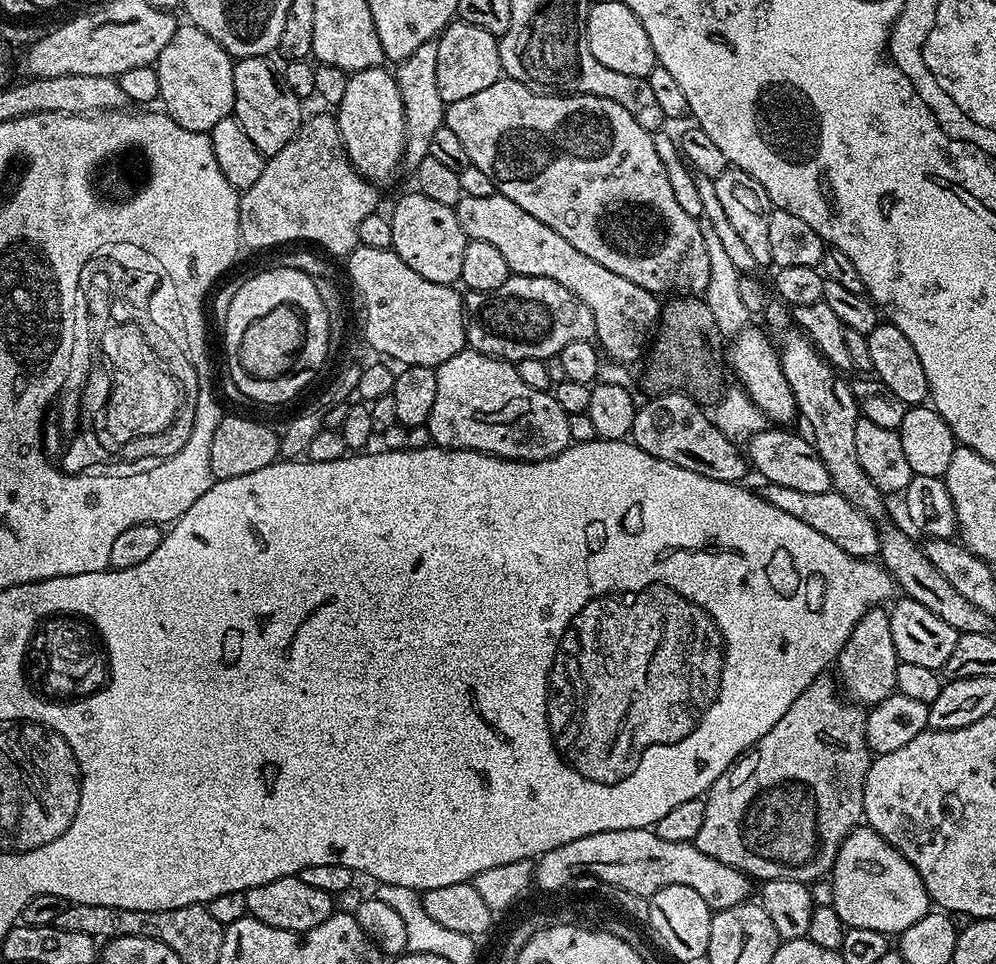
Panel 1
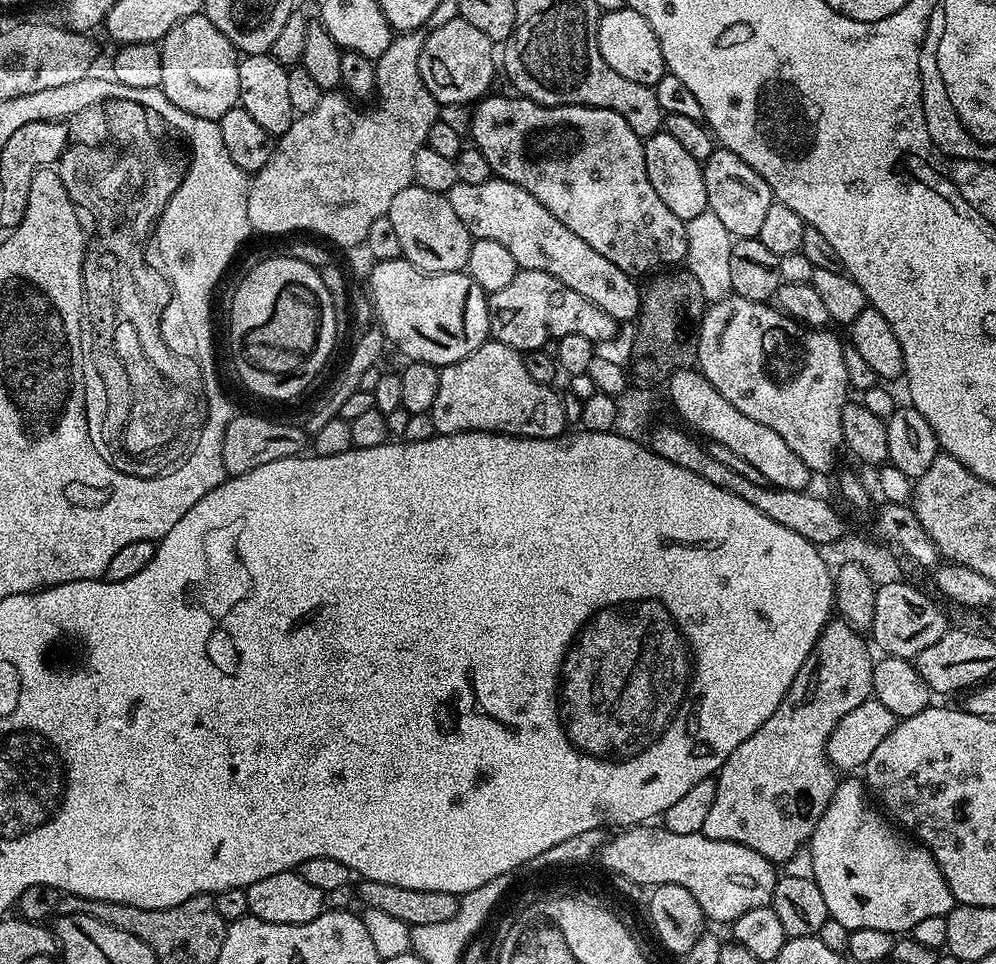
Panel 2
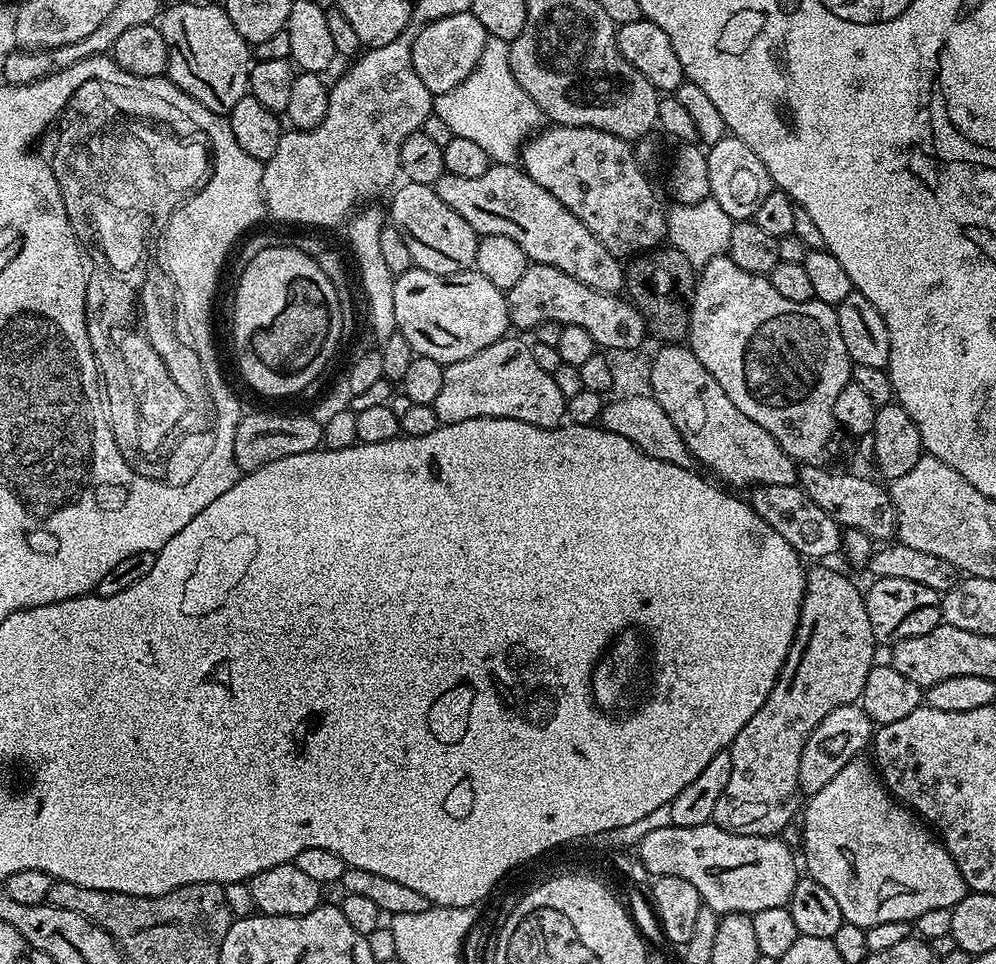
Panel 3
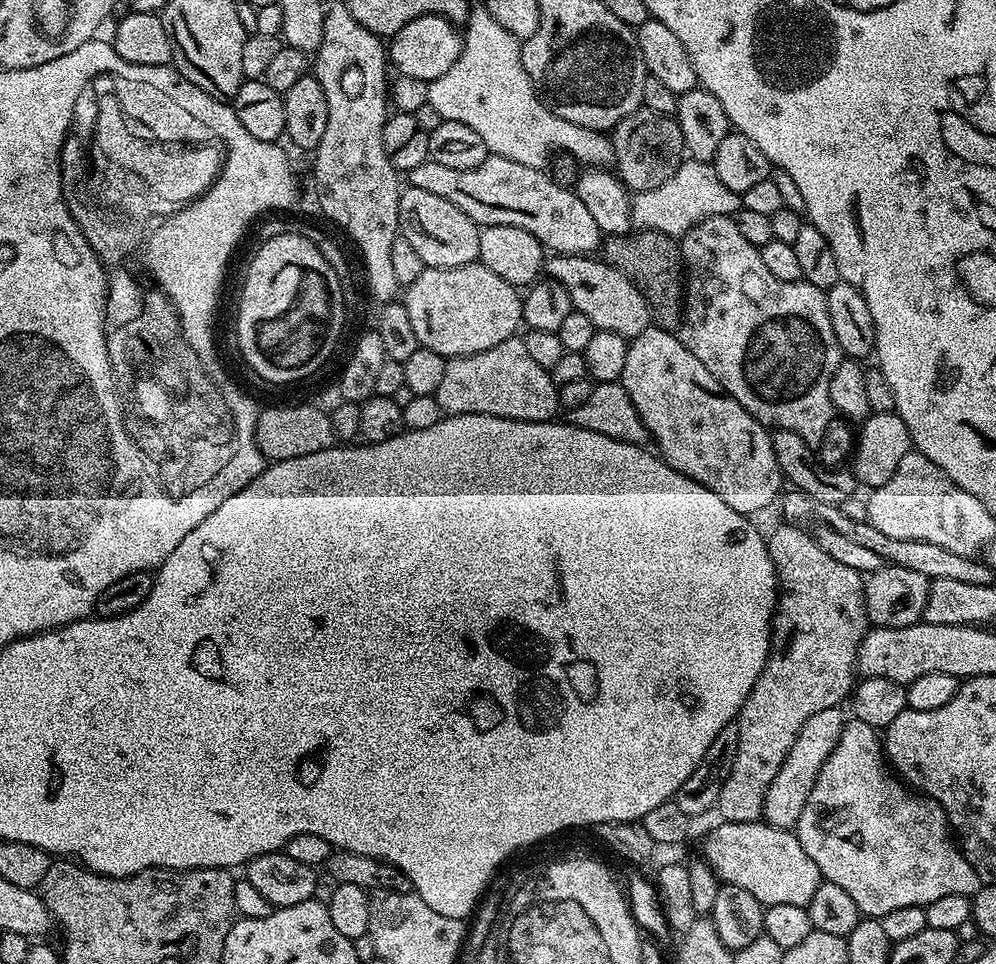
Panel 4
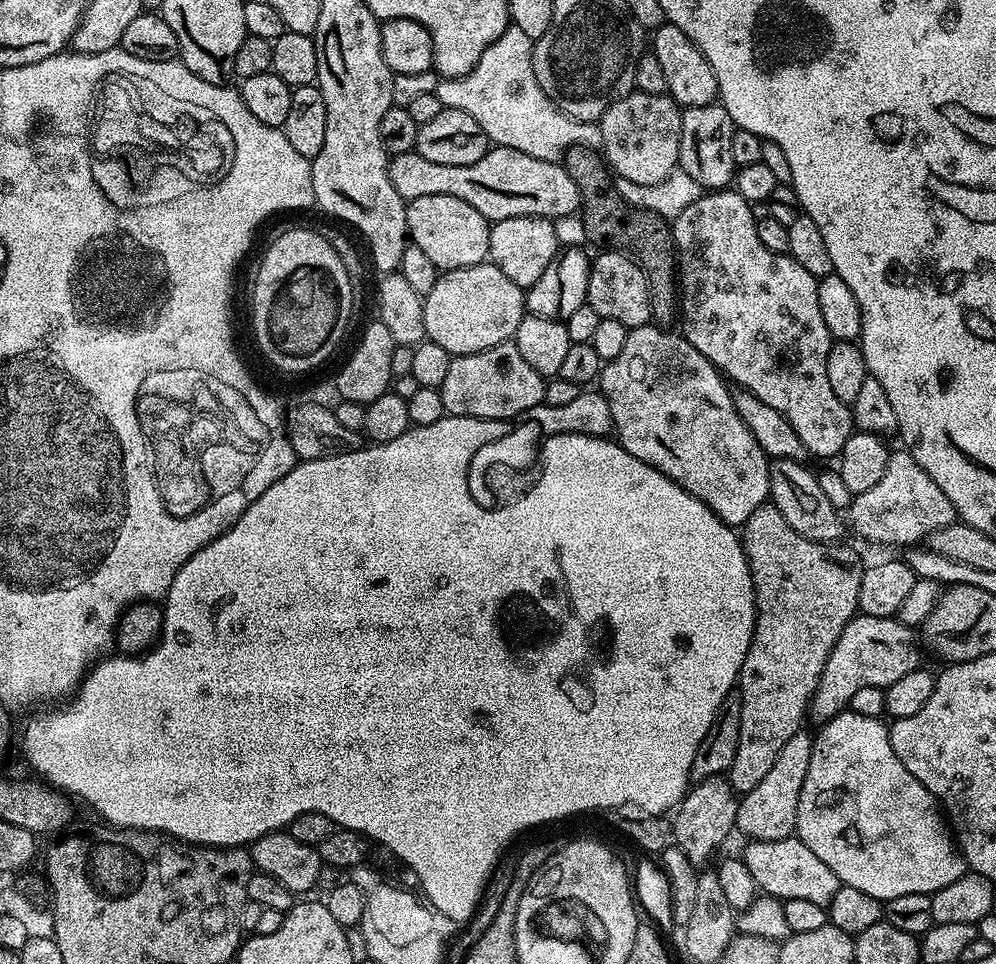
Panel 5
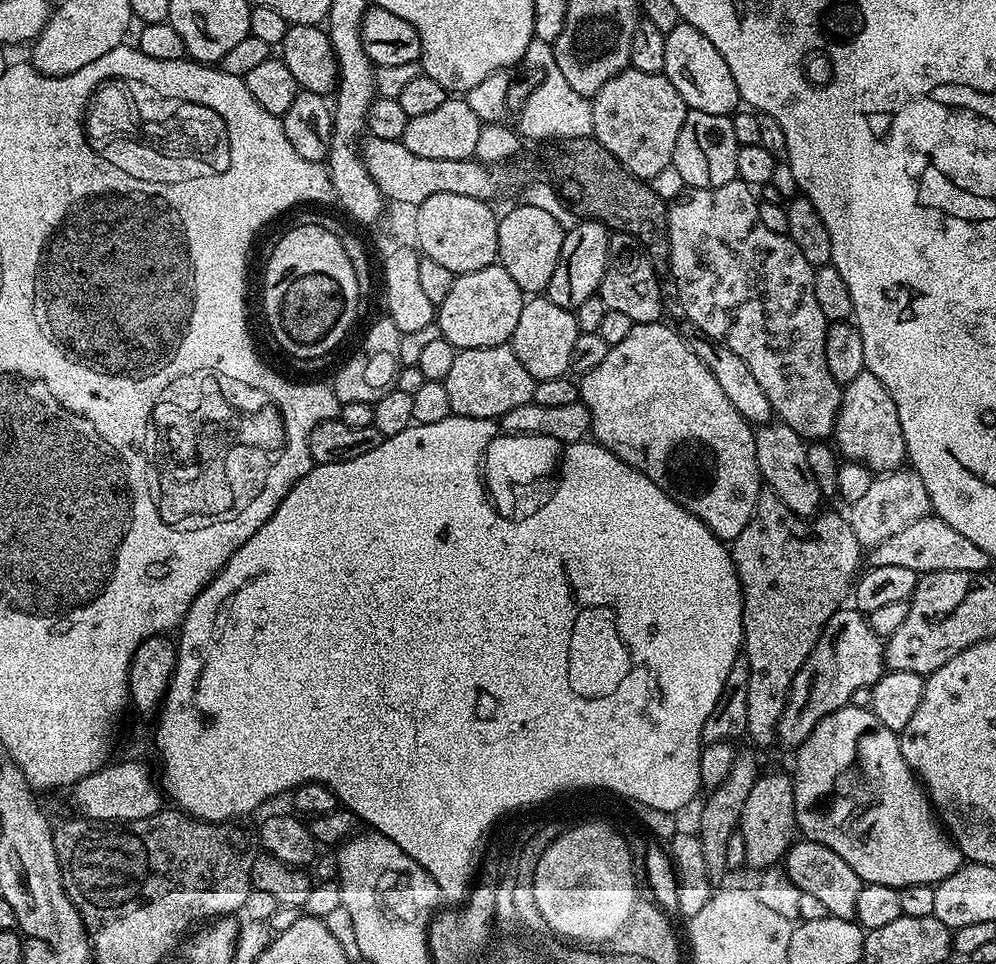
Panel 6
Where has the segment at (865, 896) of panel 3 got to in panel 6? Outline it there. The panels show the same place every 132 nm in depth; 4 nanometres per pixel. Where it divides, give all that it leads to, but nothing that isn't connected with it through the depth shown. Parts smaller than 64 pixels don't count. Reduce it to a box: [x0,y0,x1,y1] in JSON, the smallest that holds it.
[792,706,962,889]

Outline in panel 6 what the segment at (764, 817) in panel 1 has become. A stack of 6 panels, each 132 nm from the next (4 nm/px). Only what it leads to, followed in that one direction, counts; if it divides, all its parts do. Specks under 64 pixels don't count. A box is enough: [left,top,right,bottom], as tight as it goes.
[730,490,862,749]

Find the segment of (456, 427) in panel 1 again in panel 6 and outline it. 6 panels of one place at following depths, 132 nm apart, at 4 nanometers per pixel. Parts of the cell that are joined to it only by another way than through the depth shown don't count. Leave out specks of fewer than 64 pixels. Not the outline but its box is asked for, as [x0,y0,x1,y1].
[444,343,536,420]

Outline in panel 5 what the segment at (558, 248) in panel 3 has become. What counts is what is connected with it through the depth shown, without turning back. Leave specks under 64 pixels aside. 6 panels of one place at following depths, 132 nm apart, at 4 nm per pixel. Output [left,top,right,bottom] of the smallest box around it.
[388,147,580,222]

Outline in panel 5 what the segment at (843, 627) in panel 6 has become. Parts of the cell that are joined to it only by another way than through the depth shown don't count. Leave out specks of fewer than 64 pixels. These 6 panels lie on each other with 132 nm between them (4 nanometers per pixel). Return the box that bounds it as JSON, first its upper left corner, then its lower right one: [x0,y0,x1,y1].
[811,614,922,722]

